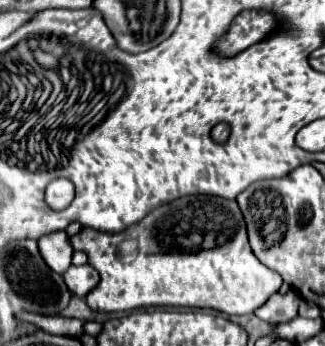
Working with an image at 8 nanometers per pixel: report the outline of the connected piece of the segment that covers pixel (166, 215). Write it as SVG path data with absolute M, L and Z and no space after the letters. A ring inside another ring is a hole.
M187 195L159 205L121 233L81 229L71 237L71 245L87 253L89 265L101 275L99 285L85 297L93 311L195 307L247 315L255 313L283 283L281 275L255 259L237 201L215 195Z

